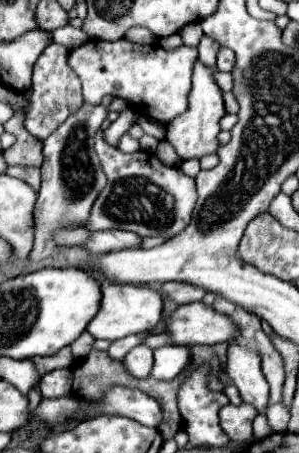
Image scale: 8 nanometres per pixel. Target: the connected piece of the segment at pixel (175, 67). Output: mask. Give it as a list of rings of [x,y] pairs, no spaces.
[[[87,41],[69,53],[69,65],[79,75],[83,85],[83,99],[99,105],[101,97],[113,95],[125,99],[129,105],[145,105],[147,117],[167,125],[171,119],[187,109],[187,95],[191,91],[191,73],[197,59],[197,47],[181,45],[165,51],[159,45],[139,47],[127,41]]]

